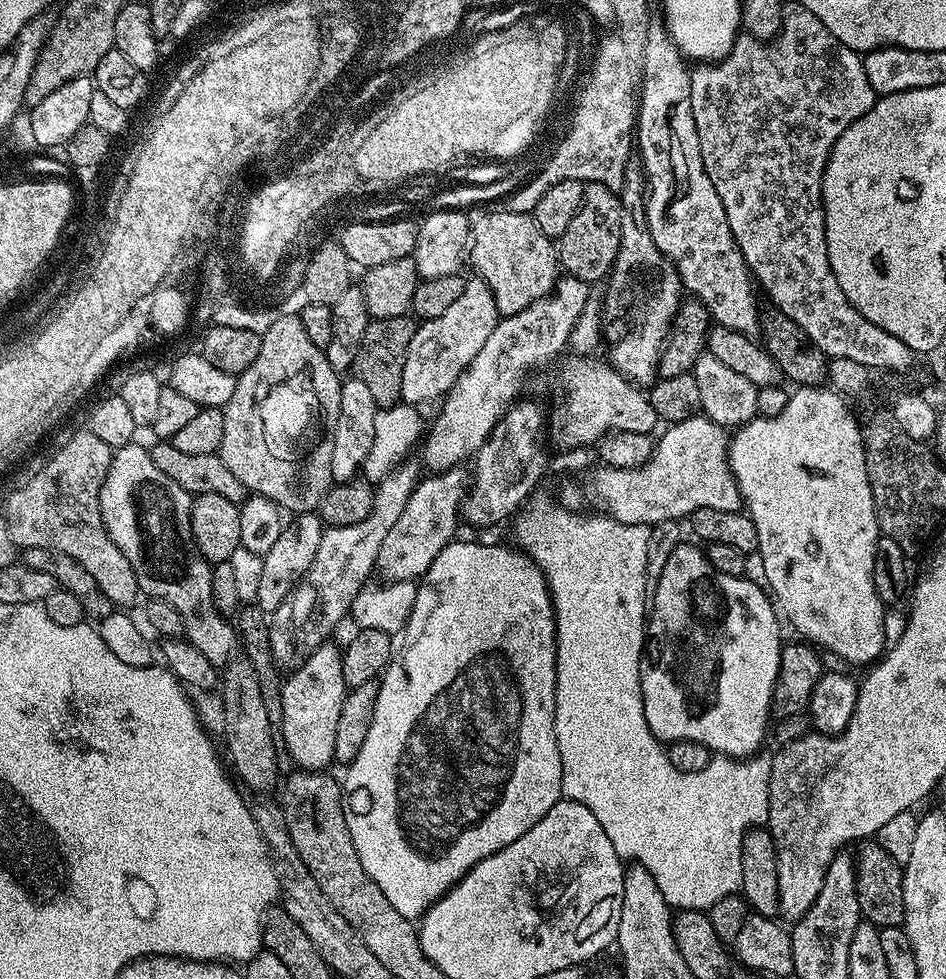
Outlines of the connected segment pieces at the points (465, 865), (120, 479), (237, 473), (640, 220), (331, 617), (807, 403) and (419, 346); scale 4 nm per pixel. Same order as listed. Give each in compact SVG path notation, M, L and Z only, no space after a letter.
M453 539L452 543L445 546L438 554L438 558L434 558L434 562L430 562L430 570L426 570L426 574L420 577L418 581L414 606L410 610L408 624L404 627L402 633L404 641L401 644L399 641L398 651L393 655L391 662L388 663L388 667L384 669L378 680L380 689L378 690L378 702L374 706L374 722L370 722L370 734L366 734L366 742L362 745L362 750L358 750L358 758L354 758L354 762L347 765L345 772L348 773L342 776L346 827L350 830L350 838L354 842L354 850L358 850L358 858L362 862L362 870L366 870L366 874L370 874L370 878L374 878L374 882L378 882L378 890L382 890L382 894L386 894L386 899L390 902L390 906L394 906L394 910L398 910L398 914L402 914L407 920L413 922L419 921L420 917L427 912L428 907L436 900L442 899L472 867L478 862L482 862L482 858L490 858L490 854L510 846L510 842L518 842L518 838L522 838L522 834L526 834L526 830L530 830L530 826L534 826L534 822L542 819L546 814L546 810L550 810L550 806L554 806L562 798L562 758L559 757L558 742L555 740L554 730L556 622L555 608L552 605L552 595L548 592L548 584L544 581L542 570L525 552L519 551L512 546L507 548L504 544L475 544L472 540L460 539Z
M139 442L124 444L121 448L113 451L110 470L106 474L100 502L112 504L112 486L128 486L128 490L132 486L138 486L132 496L134 522L136 522L136 532L138 532L140 556L142 556L140 562L144 566L144 574L148 574L148 578L152 580L152 582L146 582L146 590L143 595L153 600L170 602L170 606L174 606L174 610L178 610L178 614L182 614L184 636L188 641L194 646L198 646L198 650L202 650L202 654L206 654L206 658L210 658L212 664L217 666L227 664L237 655L238 637L233 621L224 616L215 605L211 585L213 565L201 552L197 552L196 542L192 539L193 493L182 490L182 486L178 486L178 482L166 478L166 474L162 474L162 470L158 470L158 466L154 466L151 451L147 447L143 448Z
M299 315L280 316L265 329L260 338L258 358L254 358L254 362L250 362L250 366L246 371L241 372L236 377L234 398L230 398L230 402L222 410L224 413L224 433L222 434L222 446L218 455L222 458L222 462L226 462L226 466L230 466L230 474L234 474L234 478L238 478L238 482L242 482L244 489L249 493L270 498L281 510L288 514L316 512L319 509L322 498L328 493L329 488L334 483L330 474L330 458L334 450L334 425L338 422L338 402L340 401L341 383L341 373L335 372L330 366L324 349L314 346L314 342L310 342L310 337L306 334L306 326L302 326Z
M628 167L624 188L618 195L624 201L622 246L606 280L608 289L605 290L604 296L602 295L602 340L606 348L608 344L607 359L616 371L637 386L651 386L658 379L660 355L664 353L664 346L668 343L668 331L671 330L672 320L682 303L682 285L672 261L664 257L658 246L654 246L654 238L644 218L646 177L639 167Z
M410 463L397 464L375 485L374 506L362 522L354 522L354 526L325 527L310 570L288 600L271 613L268 626L270 650L277 665L296 666L311 652L318 650L318 646L322 646L331 637L328 635L339 626L340 619L349 615L353 598L373 579L371 576L376 572L378 550L386 539L386 530L391 530L394 522L398 522L422 476L421 465Z
M828 386L814 388L797 387L789 395L785 408L777 416L757 415L748 424L741 424L735 429L728 445L728 465L732 468L732 477L740 487L740 499L750 519L754 522L754 530L758 530L758 557L764 567L764 576L768 579L767 587L782 613L783 619L792 623L797 637L819 646L825 653L833 652L840 660L849 660L852 664L871 665L880 659L886 651L884 644L884 611L886 605L878 598L878 590L874 590L874 558L876 557L876 543L882 539L882 533L876 521L876 507L870 490L870 482L866 474L866 454L864 453L864 433L862 424L856 421L851 412L849 401L839 392Z
M479 278L469 279L462 290L462 298L457 298L438 318L430 318L417 327L402 366L401 401L423 406L427 400L439 401L447 396L474 354L482 350L486 338L494 334L494 326L501 319L488 285Z

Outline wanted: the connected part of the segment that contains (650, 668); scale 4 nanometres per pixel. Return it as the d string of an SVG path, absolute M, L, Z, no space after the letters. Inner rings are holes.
M681 542L677 548L674 550L673 554L670 556L670 560L666 563L666 566L663 567L662 576L658 581L658 590L656 597L654 599L654 608L650 612L650 619L647 621L647 635L650 637L651 643L656 643L656 656L650 656L650 654L643 657L643 664L641 666L641 690L642 698L644 699L645 704L645 716L646 722L648 723L648 728L653 731L656 739L663 742L665 745L671 745L676 743L682 743L686 741L688 743L698 743L702 747L708 748L709 752L712 754L719 754L724 758L747 758L750 756L757 755L761 751L760 743L764 740L764 735L766 737L770 732L770 721L768 722L768 716L773 715L772 710L772 695L776 689L776 680L780 676L780 650L782 647L782 639L780 640L780 624L782 625L781 617L778 615L777 605L774 603L773 597L769 595L763 587L759 588L754 581L748 580L744 576L731 576L730 574L722 574L722 570L714 570L714 566L710 566L708 561L707 551L703 547L695 548L692 544L687 544L687 542Z

